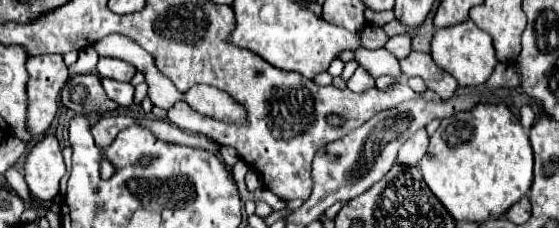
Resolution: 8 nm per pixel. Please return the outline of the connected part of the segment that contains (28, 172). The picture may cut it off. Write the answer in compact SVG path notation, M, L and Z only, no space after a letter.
M55 136L39 140L25 160L25 182L31 194L41 202L51 202L59 194L59 182L65 174L63 154Z

